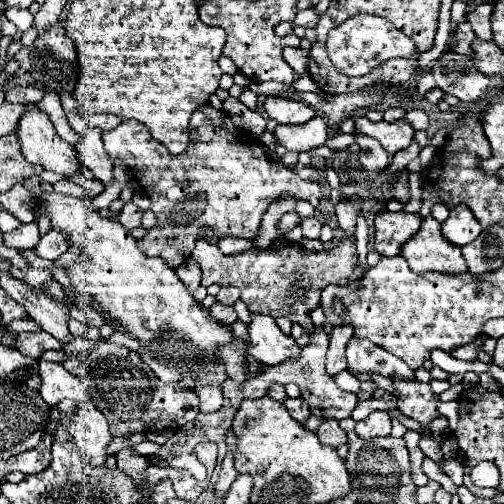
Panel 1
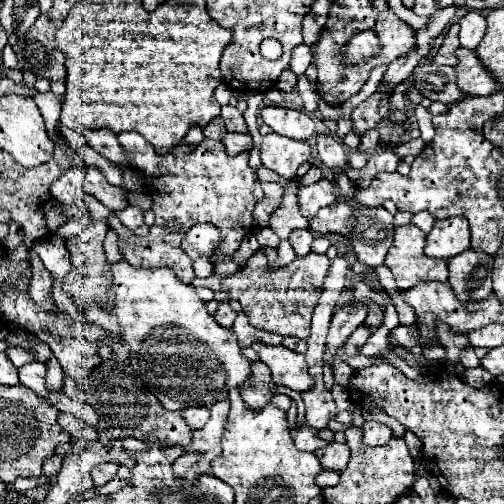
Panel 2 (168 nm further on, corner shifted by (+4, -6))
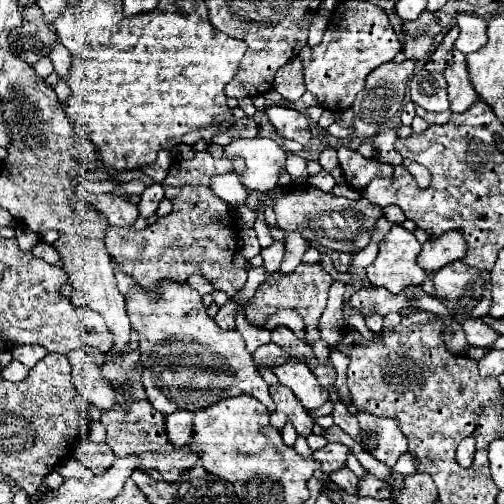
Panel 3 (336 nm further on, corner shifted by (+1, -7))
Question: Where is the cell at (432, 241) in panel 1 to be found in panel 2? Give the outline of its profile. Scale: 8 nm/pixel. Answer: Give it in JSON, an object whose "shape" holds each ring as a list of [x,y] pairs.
{"shape":[[[416,225],[396,227],[394,243],[384,265],[390,267],[398,289],[414,287],[420,281],[446,281],[448,261],[424,255],[426,233]]]}

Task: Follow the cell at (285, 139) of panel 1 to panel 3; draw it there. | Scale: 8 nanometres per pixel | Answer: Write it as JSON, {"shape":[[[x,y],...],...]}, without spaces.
{"shape":[[[253,138],[253,140],[235,140],[223,146],[223,156],[243,158],[245,170],[239,174],[239,182],[245,190],[255,192],[269,192],[279,182],[279,170],[285,168],[287,154],[281,146],[277,146],[271,138]]]}

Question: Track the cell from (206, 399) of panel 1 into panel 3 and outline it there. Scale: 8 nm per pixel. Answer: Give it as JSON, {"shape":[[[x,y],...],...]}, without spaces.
{"shape":[[[179,410],[179,412],[165,416],[167,440],[173,446],[187,444],[189,436],[191,436],[191,420],[193,420],[193,412],[187,412],[187,410]]]}

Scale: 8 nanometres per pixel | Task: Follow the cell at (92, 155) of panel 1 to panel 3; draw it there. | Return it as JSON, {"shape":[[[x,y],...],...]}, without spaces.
{"shape":[[[91,194],[91,196],[85,196],[85,200],[89,204],[93,204],[101,214],[105,214],[111,226],[125,226],[127,228],[139,216],[135,204],[131,204],[125,198],[115,196],[115,194],[99,194],[99,196]]]}

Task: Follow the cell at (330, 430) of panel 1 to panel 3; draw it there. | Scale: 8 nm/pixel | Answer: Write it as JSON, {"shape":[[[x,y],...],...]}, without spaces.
{"shape":[[[343,468],[339,472],[333,472],[331,482],[335,482],[339,488],[343,488],[347,494],[355,494],[359,490],[359,480],[355,478],[355,474],[349,468]]]}

